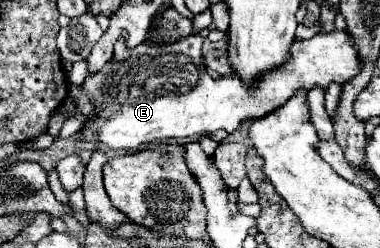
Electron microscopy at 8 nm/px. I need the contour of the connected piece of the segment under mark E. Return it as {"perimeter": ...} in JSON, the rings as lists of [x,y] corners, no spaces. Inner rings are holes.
{"perimeter":[[[332,30],[328,34],[316,34],[310,40],[296,40],[290,46],[290,60],[282,66],[260,74],[250,86],[242,82],[238,74],[228,74],[214,80],[200,62],[200,52],[194,52],[194,46],[202,46],[204,38],[200,34],[186,36],[170,46],[150,46],[140,44],[136,50],[124,50],[124,40],[120,38],[114,46],[114,58],[104,66],[100,74],[88,76],[82,88],[92,96],[94,116],[86,122],[82,138],[86,142],[100,142],[114,150],[138,150],[146,142],[166,140],[166,138],[188,138],[196,134],[210,134],[216,130],[226,130],[228,134],[240,130],[248,120],[264,118],[280,106],[284,106],[298,90],[312,90],[314,86],[326,90],[334,84],[348,84],[362,70],[362,60],[354,48],[354,42],[346,30]]]}

